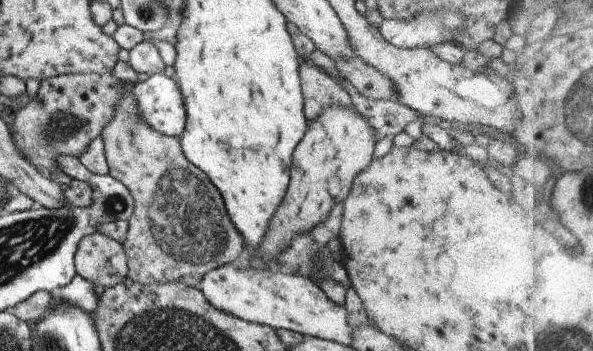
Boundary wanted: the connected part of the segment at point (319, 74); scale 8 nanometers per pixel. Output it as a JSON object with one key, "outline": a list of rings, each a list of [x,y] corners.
{"outline":[[[306,61],[300,62],[298,72],[303,96],[303,113],[307,124],[310,124],[325,107],[339,105],[352,108],[349,93],[324,70]]]}

